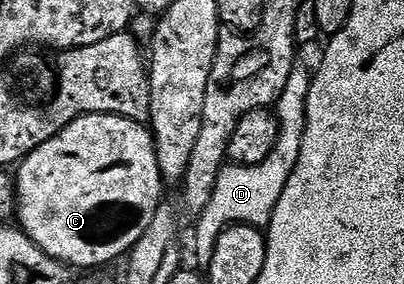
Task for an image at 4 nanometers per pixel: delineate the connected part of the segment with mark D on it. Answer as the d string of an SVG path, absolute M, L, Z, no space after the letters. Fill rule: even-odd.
M303 64L296 65L292 70L277 103L279 139L273 152L269 152L269 156L265 156L261 164L252 166L227 164L220 170L209 202L197 215L196 222L199 223L195 226L195 258L200 262L198 263L200 267L210 267L213 248L228 226L265 228L270 224L273 208L277 208L277 200L281 200L285 184L289 184L289 176L297 164L297 156L301 156L301 140L305 136L307 97L312 77L312 71L310 69L307 71Z

